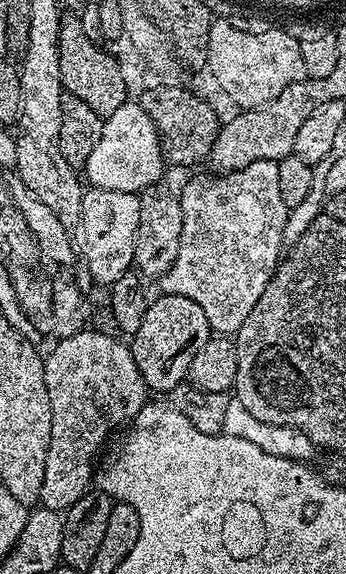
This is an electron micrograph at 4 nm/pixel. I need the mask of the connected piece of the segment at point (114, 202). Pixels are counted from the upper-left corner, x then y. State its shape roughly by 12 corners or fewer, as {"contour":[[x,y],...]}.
{"contour":[[89,188],[79,236],[97,285],[133,268],[135,193]]}

